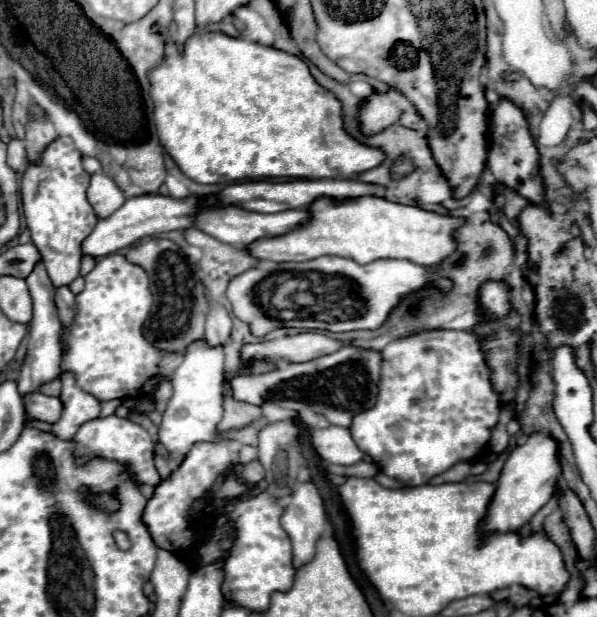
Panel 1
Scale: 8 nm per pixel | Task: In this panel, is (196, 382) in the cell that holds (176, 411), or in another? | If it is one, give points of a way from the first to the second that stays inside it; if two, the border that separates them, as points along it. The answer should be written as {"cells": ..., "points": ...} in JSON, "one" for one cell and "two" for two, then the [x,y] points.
{"cells":"one","points":[[186,396]]}

